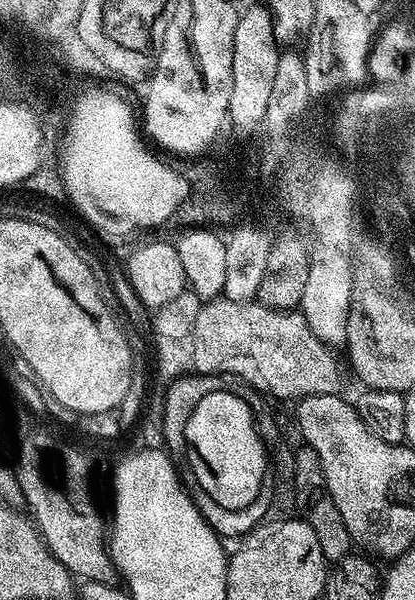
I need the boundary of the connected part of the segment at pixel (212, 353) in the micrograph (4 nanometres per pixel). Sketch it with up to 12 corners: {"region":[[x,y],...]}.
{"region":[[218,297],[191,336],[200,375],[296,401],[341,367],[300,310]]}

